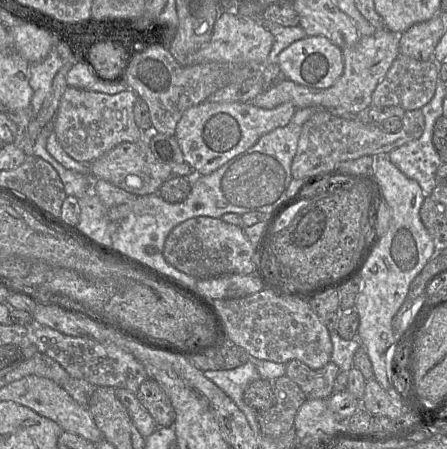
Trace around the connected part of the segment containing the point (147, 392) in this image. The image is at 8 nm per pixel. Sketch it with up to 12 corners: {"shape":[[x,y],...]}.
{"shape":[[146,379],[136,392],[158,427],[173,427],[175,411],[161,386]]}

